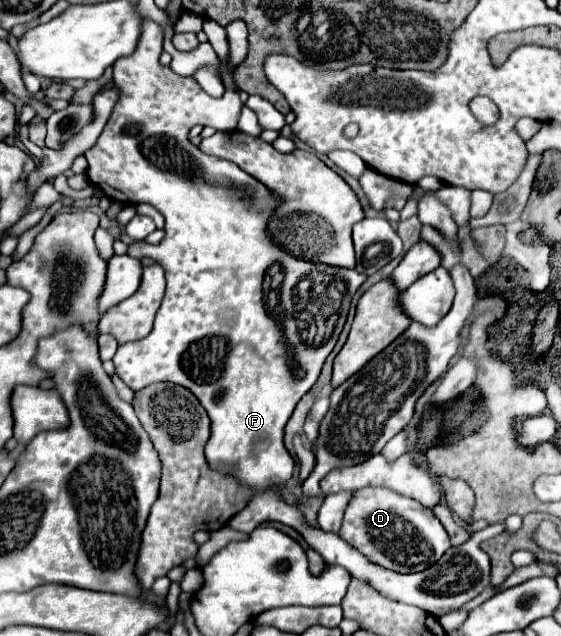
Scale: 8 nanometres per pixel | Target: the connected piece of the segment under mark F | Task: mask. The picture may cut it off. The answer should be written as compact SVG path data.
M143 17L141 39L135 53L119 59L113 65L113 81L121 89L121 97L97 143L85 153L89 161L87 177L103 191L103 195L119 203L149 203L165 217L167 235L159 245L131 243L127 251L135 259L155 259L165 269L167 291L157 311L153 331L145 339L119 345L113 357L117 375L133 391L139 391L153 383L177 383L187 387L201 401L211 417L211 439L205 447L209 465L217 471L239 477L255 491L255 497L249 501L249 505L229 521L233 529L251 533L265 521L285 523L297 529L309 547L321 553L325 563L343 565L353 577L373 585L377 591L395 601L421 607L435 617L443 617L445 613L461 609L489 585L489 555L483 553L479 545L481 541L501 533L503 523L489 525L473 533L463 545L447 549L447 553L429 569L413 575L401 575L369 563L337 533L325 533L321 529L309 527L297 507L283 503L277 485L285 483L293 475L295 467L293 457L283 445L283 427L291 417L297 401L317 381L325 359L333 351L339 333L343 331L351 299L367 277L355 269L299 261L297 257L291 257L287 249L271 245L271 237L267 237L267 221L279 207L279 201L271 189L267 189L261 181L251 179L235 163L201 153L201 149L193 147L189 141L189 129L203 122L208 122L208 126L217 131L234 131L237 127L243 103L233 81L233 69L227 65L229 45L225 29L211 19L203 21L207 39L219 57L225 85L225 93L215 99L207 95L193 79L179 77L169 67L163 67L159 63L159 55L163 53L164 32L154 22Z

